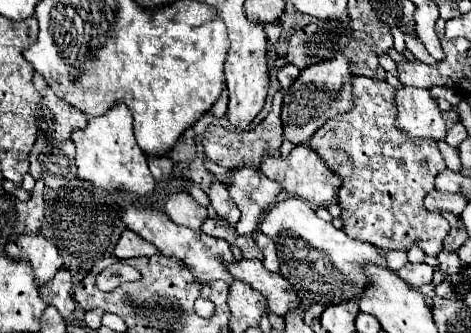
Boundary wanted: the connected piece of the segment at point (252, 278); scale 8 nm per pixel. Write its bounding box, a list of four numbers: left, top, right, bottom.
[228,259,300,317]

